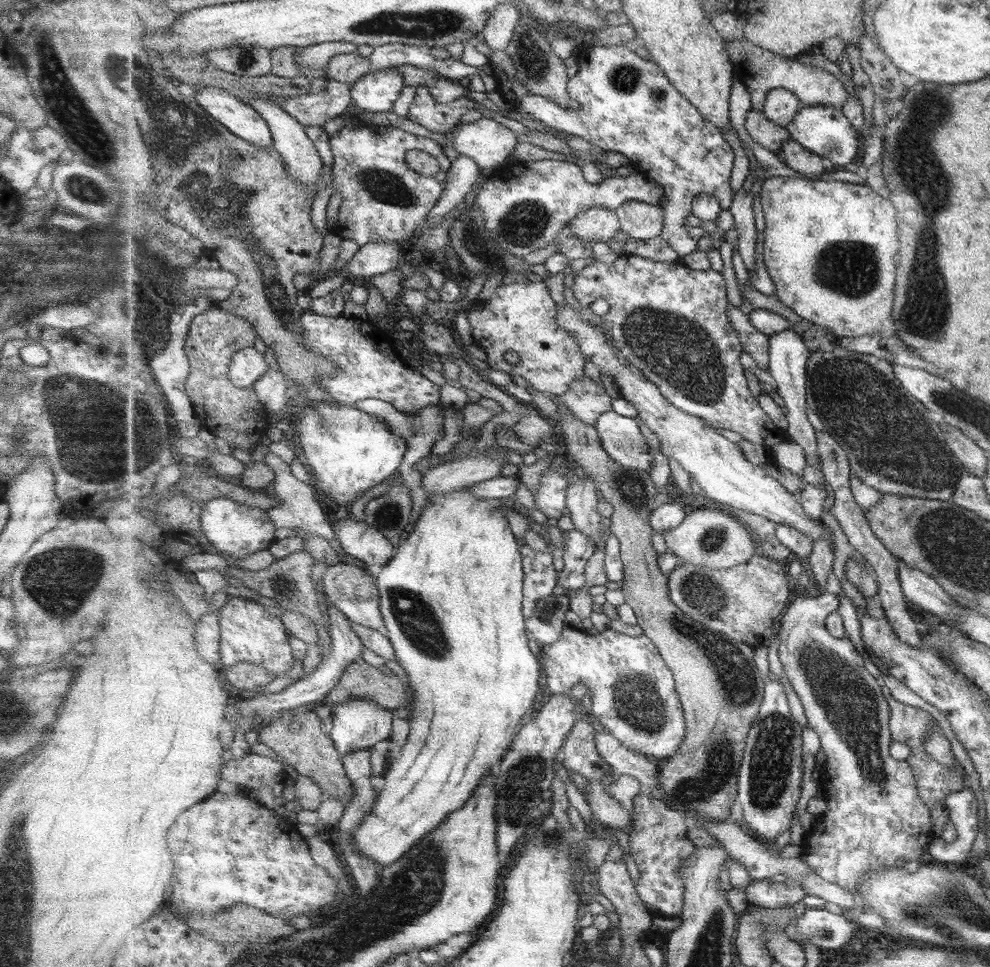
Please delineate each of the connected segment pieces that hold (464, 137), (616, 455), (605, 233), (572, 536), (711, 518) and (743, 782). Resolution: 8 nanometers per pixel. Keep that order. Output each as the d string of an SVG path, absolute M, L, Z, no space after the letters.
M482 116L478 121L459 124L452 146L475 159L484 171L494 171L507 164L519 142L517 132Z
M611 409L599 416L595 428L598 429L603 448L621 466L628 470L651 472L655 458L635 417L621 416Z
M600 207L581 212L567 228L581 242L593 244L614 239L622 224L616 211Z
M572 529L565 532L563 560L564 568L559 573L559 584L565 590L579 590L587 583L585 571L589 560L597 552L597 543L593 537Z
M698 507L693 511L689 510L685 520L677 528L665 531L664 537L668 550L679 555L683 564L691 563L705 575L749 563L755 555L761 554L751 530L739 518L723 509Z
M767 679L760 714L747 738L738 778L738 801L746 824L757 837L775 840L785 834L795 820L799 798L803 794L804 730L806 728L789 712L789 700L783 684Z

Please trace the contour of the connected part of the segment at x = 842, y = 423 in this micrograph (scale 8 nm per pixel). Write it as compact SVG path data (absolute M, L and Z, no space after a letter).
M820 325L805 330L803 338L811 350L806 384L808 408L820 417L825 430L832 432L847 451L852 472L855 472L863 483L882 493L951 501L957 483L965 472L963 463L945 440L939 418L919 399L911 396L901 384L895 375L890 357L879 359L871 353L856 353L839 347L838 343L842 338Z

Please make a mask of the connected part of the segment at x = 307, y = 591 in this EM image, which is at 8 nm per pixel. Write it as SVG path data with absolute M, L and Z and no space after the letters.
M303 545L299 552L293 552L282 559L277 559L275 564L272 564L264 571L237 569L237 567L229 566L226 575L223 576L239 578L244 586L254 589L262 596L275 600L284 610L301 613L313 619L317 623L317 627L319 627L320 640L318 642L321 643L322 657L325 657L331 651L333 640L331 638L330 625L325 625L325 620L321 615L321 610L319 610L315 582L311 578L313 564L315 564L313 554L307 550L307 546Z

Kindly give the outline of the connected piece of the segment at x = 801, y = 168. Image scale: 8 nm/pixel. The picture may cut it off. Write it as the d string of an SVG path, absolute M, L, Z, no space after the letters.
M787 140L783 144L782 152L785 164L796 172L803 174L805 178L809 178L809 176L812 179L819 178L827 172L825 166L823 166L823 157L811 152L809 148L805 148L797 140Z

